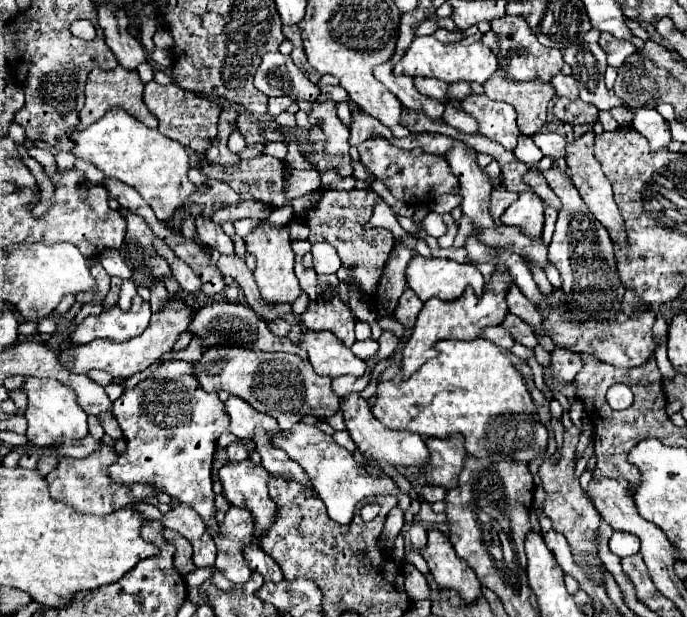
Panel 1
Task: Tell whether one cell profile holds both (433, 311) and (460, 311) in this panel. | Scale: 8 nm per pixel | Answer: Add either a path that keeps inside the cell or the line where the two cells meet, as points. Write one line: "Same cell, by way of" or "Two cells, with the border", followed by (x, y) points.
Same cell, by way of (446, 309)

